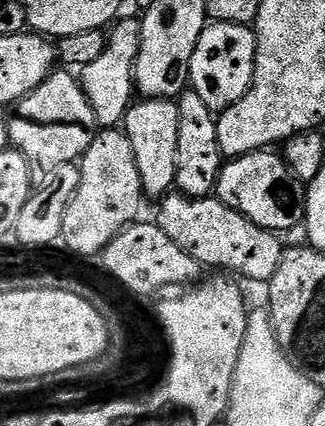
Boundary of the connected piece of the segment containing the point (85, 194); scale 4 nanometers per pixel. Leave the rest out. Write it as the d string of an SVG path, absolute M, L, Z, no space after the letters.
M101 129L81 156L79 166L79 189L67 201L61 239L77 255L100 256L105 246L140 216L137 214L141 211L143 192L139 165L135 165L135 149L131 149L124 130Z

